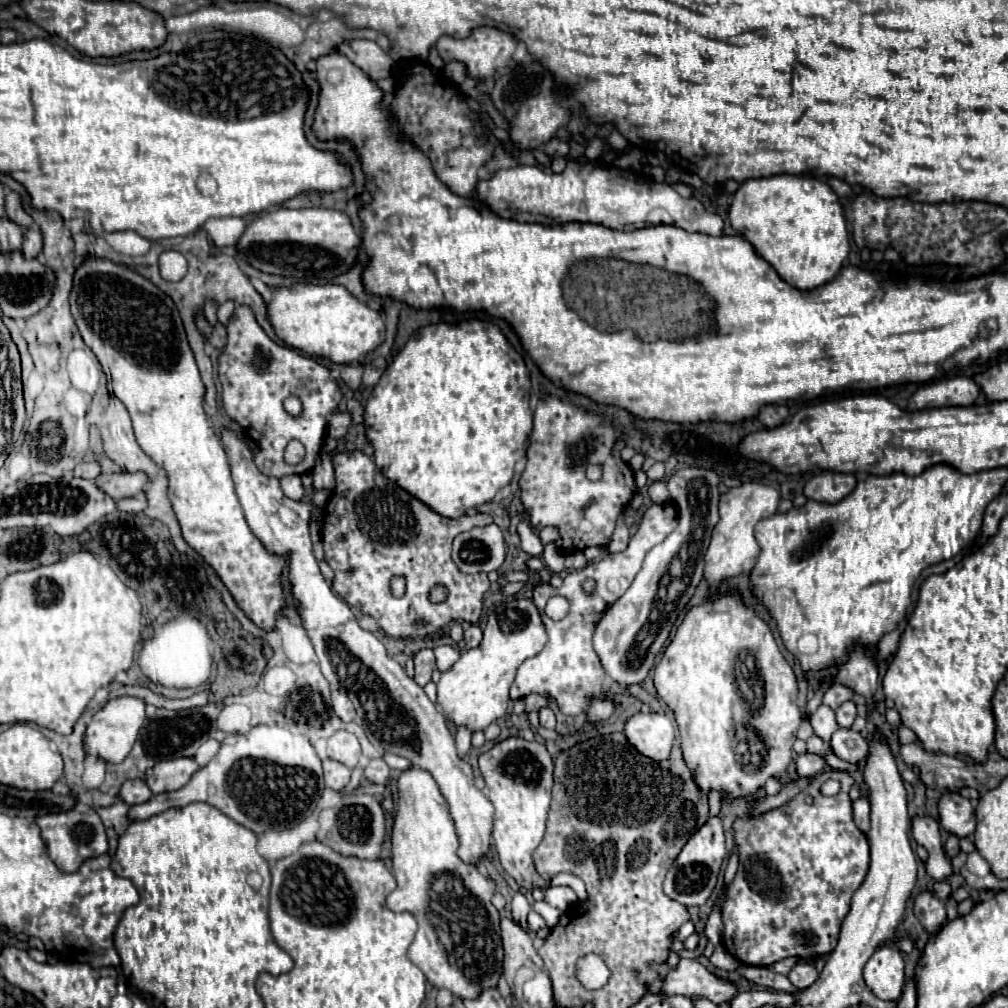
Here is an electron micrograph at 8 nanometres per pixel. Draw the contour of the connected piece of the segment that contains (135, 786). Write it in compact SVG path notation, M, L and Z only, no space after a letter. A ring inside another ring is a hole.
M127 780L119 790L119 798L129 806L133 806L133 804L147 802L151 798L151 790L143 780Z

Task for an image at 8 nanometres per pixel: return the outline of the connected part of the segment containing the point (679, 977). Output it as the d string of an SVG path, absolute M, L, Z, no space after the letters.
M681 958L677 968L671 968L667 976L663 978L663 990L665 996L687 996L691 1000L707 998L715 1004L729 1002L735 996L737 988L729 982L723 982L721 978L713 976L703 964L697 960L685 960Z

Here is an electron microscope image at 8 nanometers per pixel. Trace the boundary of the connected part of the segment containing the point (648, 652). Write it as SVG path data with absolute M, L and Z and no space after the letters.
M697 466L681 468L671 476L667 488L671 500L679 506L679 524L661 546L657 544L649 550L641 572L629 590L603 614L593 634L593 648L613 680L623 684L639 684L645 680L679 612L695 594L703 578L703 556L719 520L719 482L717 472Z

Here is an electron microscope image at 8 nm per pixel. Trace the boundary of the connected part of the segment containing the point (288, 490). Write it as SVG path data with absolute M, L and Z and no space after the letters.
M283 476L281 478L281 490L291 500L303 500L303 484L299 476Z

